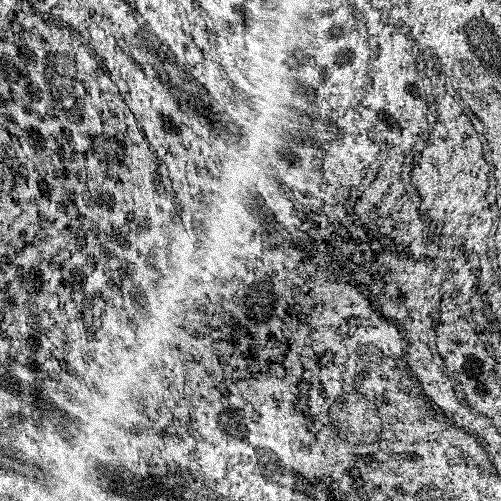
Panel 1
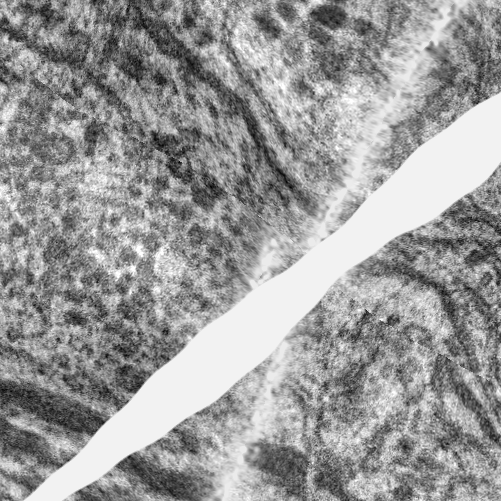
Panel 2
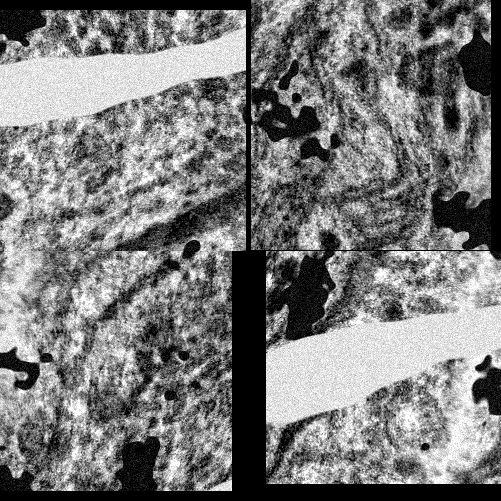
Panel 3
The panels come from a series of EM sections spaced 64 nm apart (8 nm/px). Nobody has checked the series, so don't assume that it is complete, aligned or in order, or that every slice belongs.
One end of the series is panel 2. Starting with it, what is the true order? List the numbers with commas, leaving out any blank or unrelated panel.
2, 1, 3

